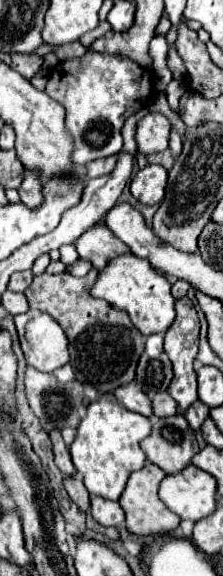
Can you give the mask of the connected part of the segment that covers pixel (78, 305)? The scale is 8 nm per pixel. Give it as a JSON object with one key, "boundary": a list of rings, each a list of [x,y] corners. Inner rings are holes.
{"boundary":[[[91,269],[85,277],[77,279],[69,273],[37,275],[31,287],[25,291],[29,307],[39,309],[55,317],[69,339],[71,367],[75,369],[77,381],[93,385],[99,393],[115,391],[123,383],[135,379],[135,367],[143,353],[145,339],[135,331],[127,311],[121,311],[91,295],[91,287],[97,281],[97,269]]]}

